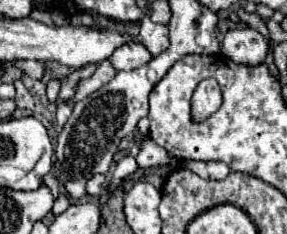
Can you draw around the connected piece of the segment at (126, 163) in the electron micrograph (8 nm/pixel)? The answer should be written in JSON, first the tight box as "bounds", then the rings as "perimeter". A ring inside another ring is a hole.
{"bounds":[112,156,138,190],"perimeter":[[[126,156],[118,162],[116,170],[114,170],[114,178],[112,178],[112,190],[130,174],[134,174],[138,170],[138,164],[136,164],[136,158],[134,156]]]}

